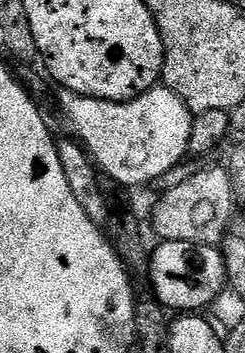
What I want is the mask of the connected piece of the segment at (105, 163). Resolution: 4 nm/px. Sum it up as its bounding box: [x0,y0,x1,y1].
[62,87,192,185]

